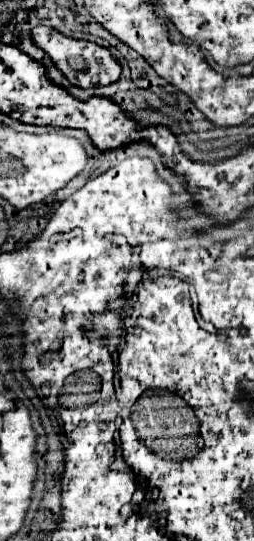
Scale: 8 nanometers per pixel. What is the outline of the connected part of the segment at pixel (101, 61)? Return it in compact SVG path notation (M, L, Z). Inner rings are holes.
M43 25L33 29L33 41L45 53L51 55L53 63L69 79L71 85L77 85L77 87L83 87L83 89L89 89L89 87L95 87L95 85L111 85L121 75L121 65L111 57L111 53L105 47L99 47L95 43L69 39L69 37L61 35L59 31L49 29L49 27L43 27Z

